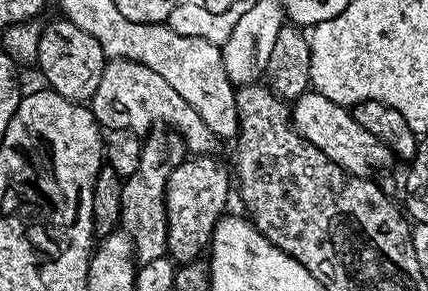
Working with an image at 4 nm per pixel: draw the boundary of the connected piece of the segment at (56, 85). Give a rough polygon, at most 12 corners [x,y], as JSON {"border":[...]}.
{"border":[[65,20],[45,23],[37,69],[70,102],[89,103],[106,53]]}

